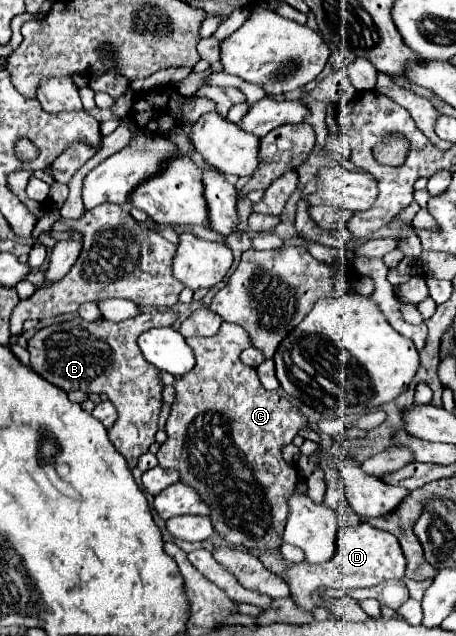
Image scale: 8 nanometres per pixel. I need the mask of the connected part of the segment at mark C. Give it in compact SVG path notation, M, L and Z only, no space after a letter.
M223 322L219 334L211 338L189 338L187 344L195 350L197 364L175 382L177 400L171 406L171 416L165 426L169 438L157 452L159 466L179 470L181 482L197 490L211 508L215 532L229 544L249 550L279 548L287 520L287 494L297 484L297 470L283 460L281 448L291 444L301 428L307 428L307 416L275 390L265 390L257 370L239 360L239 354L251 346L247 342L247 332L241 330L241 326Z

